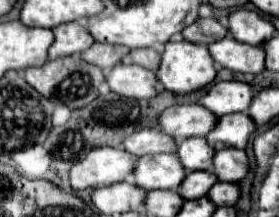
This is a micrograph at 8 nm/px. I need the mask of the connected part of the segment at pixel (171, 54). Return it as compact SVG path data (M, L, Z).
M186 40L168 42L160 52L162 60L156 70L156 78L162 86L174 94L186 94L210 84L216 76L214 60L206 46Z

